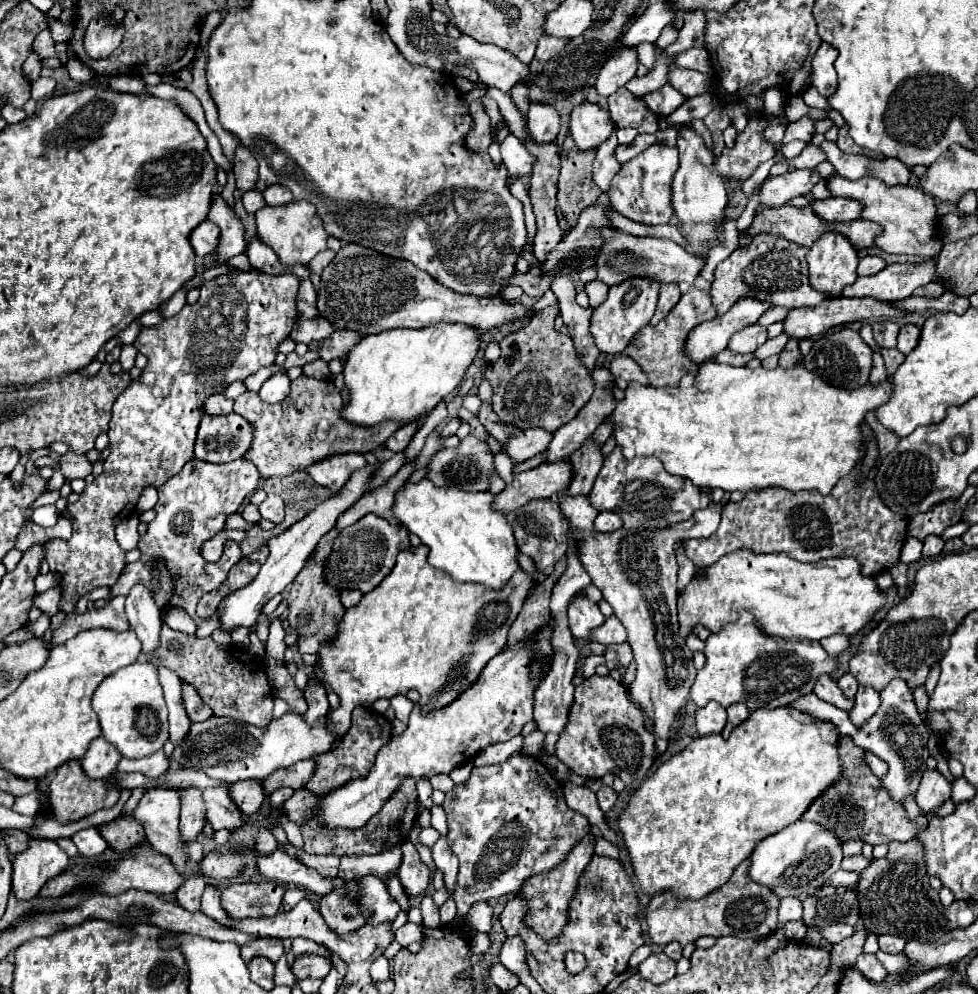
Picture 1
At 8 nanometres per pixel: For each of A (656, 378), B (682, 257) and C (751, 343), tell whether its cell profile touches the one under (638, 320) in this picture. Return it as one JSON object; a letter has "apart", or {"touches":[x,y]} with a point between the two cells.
{"A":{"touches":[634,336]},"B":{"touches":[636,276]},"C":"apart"}

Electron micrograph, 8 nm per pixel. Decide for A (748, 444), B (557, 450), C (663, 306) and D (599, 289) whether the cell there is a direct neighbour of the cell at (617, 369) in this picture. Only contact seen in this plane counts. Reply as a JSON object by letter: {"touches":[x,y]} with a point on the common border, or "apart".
{"A":{"touches":[635,382]},"B":{"touches":[610,373]},"C":"apart","D":"apart"}

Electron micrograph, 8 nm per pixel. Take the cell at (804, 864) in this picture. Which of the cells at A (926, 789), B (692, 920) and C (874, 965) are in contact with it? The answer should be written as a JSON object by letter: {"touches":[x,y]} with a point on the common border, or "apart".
{"A":"apart","B":{"touches":[759,883]},"C":"apart"}

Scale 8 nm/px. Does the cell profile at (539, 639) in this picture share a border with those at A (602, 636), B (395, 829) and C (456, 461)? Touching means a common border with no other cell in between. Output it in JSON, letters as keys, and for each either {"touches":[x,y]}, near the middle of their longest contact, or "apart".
{"A":"apart","B":{"touches":[368,820]},"C":"apart"}

